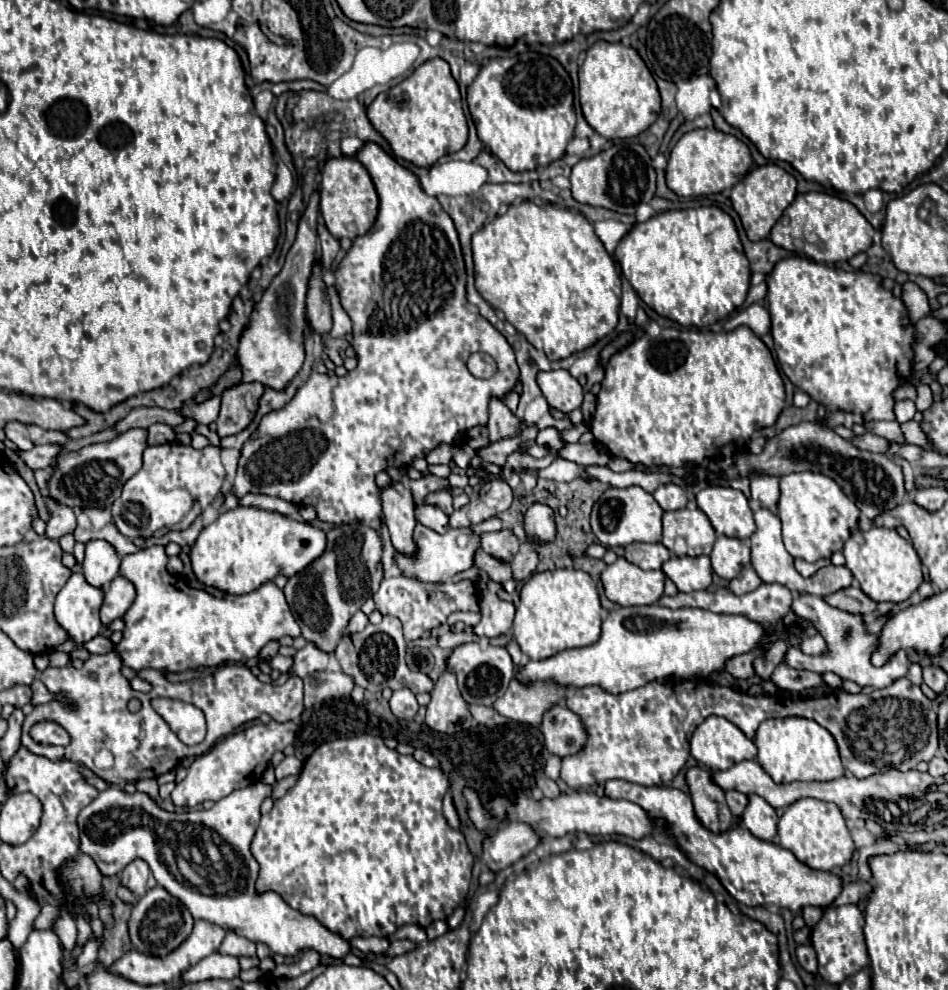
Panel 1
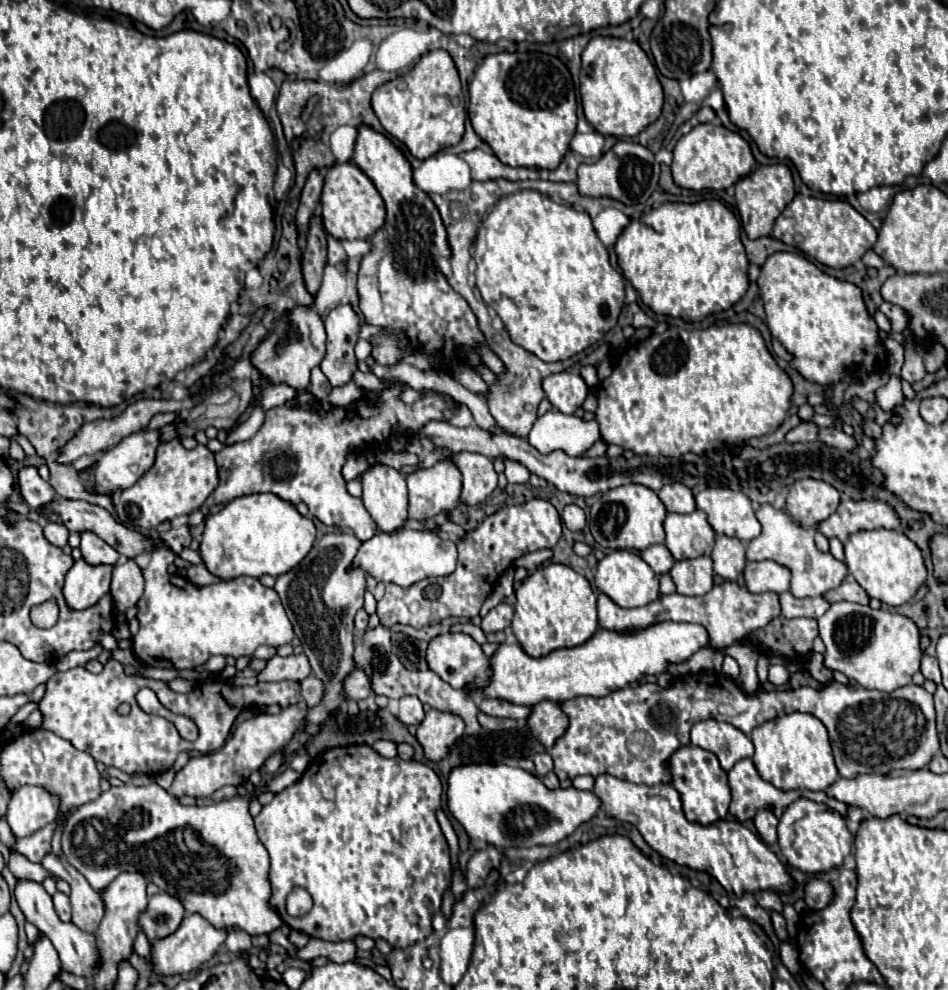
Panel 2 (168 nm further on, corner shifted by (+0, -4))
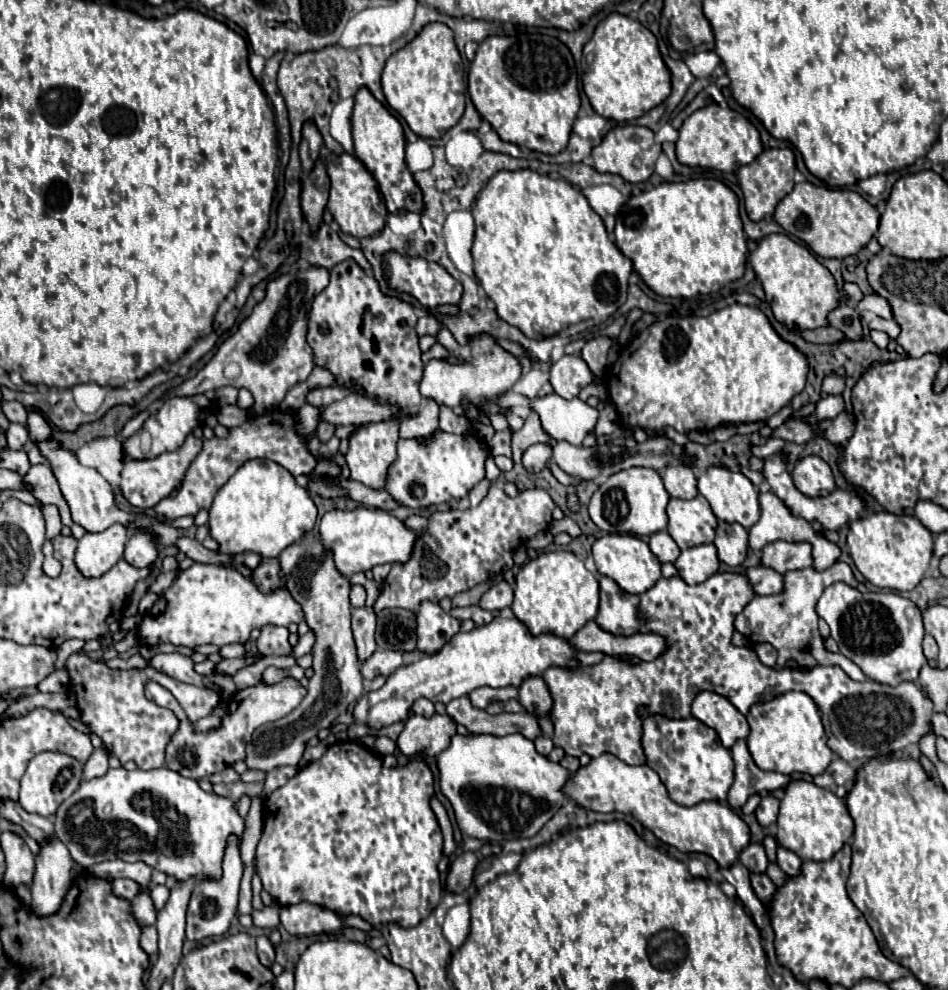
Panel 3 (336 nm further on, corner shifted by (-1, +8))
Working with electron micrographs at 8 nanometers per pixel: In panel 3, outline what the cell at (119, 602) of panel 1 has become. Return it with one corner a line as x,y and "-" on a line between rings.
135,534
127,540
123,560
135,568
147,568
157,558
157,544
151,534

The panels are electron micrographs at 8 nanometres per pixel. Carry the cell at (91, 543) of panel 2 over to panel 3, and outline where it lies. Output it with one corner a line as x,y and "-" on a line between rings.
29,412
27,416
27,426
29,426
29,436
31,440
39,446
41,454
53,464
53,472
57,476
57,482
61,486
61,492
71,508
73,514
73,522
83,526
87,532
95,534
95,532
103,532
113,524
121,524
125,522
125,518
135,518
135,516
143,516
143,514
127,514
125,510
121,510
115,502
113,502
113,488
111,484
93,468
85,468
79,464
79,460
75,458
75,454
63,450
57,442
49,440
51,428
47,424
47,420
39,414
39,412

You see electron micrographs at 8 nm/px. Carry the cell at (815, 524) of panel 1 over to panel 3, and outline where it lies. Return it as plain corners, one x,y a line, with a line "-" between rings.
807,456
799,460
791,476
797,490
809,498
827,496
835,490
835,480
829,464
817,456

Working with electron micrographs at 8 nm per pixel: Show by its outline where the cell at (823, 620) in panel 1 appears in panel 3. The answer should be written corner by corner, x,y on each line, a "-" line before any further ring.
837,582
825,588
823,596
817,602
817,614
829,624
831,638
837,642
839,652
847,656
849,660
853,660
863,670
863,674
875,682
899,684
903,680
917,680
921,666
927,662
921,648
923,636
925,636
921,610
911,600
899,594
887,594
887,592
861,594
857,588
845,582

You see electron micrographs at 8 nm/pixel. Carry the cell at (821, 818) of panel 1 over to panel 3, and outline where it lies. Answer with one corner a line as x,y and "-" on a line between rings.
793,780
787,786
777,820
777,842
783,848
795,852
801,860
821,862
829,860
835,852
839,852
843,844
851,840
851,836
853,836
853,820
841,798
805,780

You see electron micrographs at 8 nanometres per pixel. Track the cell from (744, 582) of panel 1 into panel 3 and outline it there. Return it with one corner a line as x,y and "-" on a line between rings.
783,540
771,542
761,550
761,566
779,574
811,566
811,544
787,544

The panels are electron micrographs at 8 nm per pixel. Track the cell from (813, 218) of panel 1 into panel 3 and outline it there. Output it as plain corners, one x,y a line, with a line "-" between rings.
811,182
795,184
793,192
787,194
775,210
775,222
781,224
789,234
803,240
821,258
845,258
857,254
877,232
879,212
857,192
831,190
815,186

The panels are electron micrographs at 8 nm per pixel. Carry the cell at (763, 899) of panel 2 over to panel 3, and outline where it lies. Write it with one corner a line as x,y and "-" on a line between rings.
749,844
741,856
739,856
739,862
743,866
747,866
753,874
765,874
767,872
767,866
769,866
769,860
767,860
767,854
765,854
765,848
761,844

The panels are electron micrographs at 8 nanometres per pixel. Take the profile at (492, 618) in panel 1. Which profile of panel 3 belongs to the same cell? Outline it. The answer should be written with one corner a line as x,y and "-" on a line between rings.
503,580
503,582
491,586
491,588
483,594
479,606
481,606
483,610
489,610
489,612
499,612
499,610
507,608
511,602
513,602
513,590
511,590
511,586

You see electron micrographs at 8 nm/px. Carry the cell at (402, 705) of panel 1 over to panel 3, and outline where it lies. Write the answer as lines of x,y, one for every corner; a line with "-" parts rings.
419,698
419,700
415,700
415,704
413,704
411,710
413,710
415,714
421,714
421,716
431,716
431,714
435,712
433,702
427,700
427,698

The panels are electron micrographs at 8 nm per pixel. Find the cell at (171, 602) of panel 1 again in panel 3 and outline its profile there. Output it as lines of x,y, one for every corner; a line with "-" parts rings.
195,562
187,570
177,572
177,578
173,580
173,584
159,594
159,598
155,600
151,610
139,622
137,632
139,632
139,642
143,646
161,646
161,644
175,644
175,646
185,646
185,648
195,648
195,646
203,646
203,644
225,646
225,644
235,644
235,642
245,644
251,636
251,630
255,630
255,628
263,628
267,624
287,628
289,624
293,624
293,622
299,624
301,620
303,620
303,612
285,588
279,586
273,592
265,594
259,590
257,584
243,578
237,570

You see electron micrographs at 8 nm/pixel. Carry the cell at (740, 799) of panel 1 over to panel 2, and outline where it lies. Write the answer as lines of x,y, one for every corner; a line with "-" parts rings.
744,758
734,764
728,772
730,788
732,788
732,804
730,814
738,820
750,820
754,814
770,804
776,808
786,808
790,802
802,796
800,790
780,790
774,784
762,780
750,758

